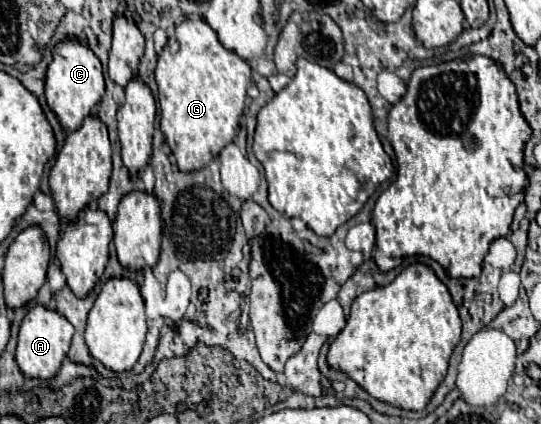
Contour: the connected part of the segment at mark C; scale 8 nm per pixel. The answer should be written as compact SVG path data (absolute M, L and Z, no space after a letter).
M68 37L60 41L54 47L52 63L48 65L48 73L46 73L46 99L48 99L48 105L56 111L60 125L66 131L78 129L84 117L92 113L102 93L104 93L102 63L96 57L96 53L90 49L90 45L76 37Z

